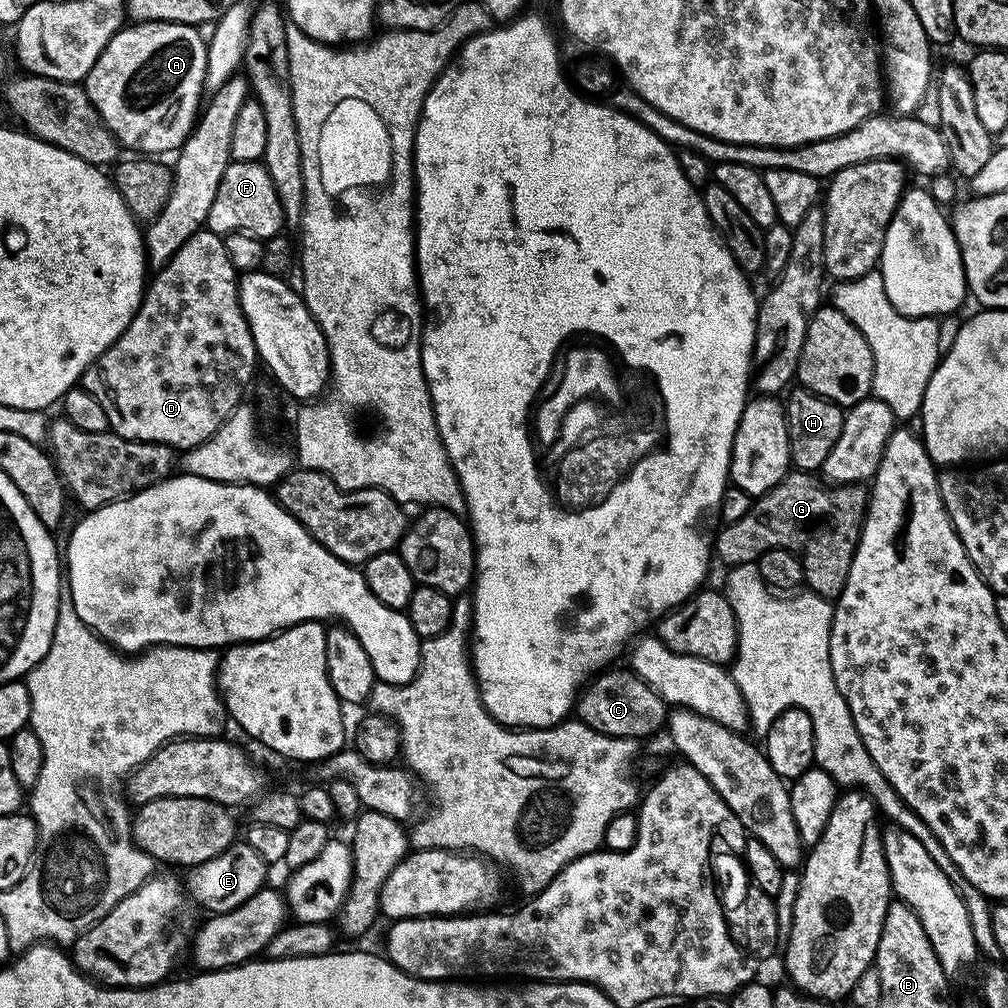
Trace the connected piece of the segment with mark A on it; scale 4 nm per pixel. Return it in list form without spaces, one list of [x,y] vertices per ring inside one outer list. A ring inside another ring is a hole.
[[[170,22],[129,23],[110,38],[106,50],[94,62],[87,80],[83,81],[90,102],[98,110],[102,122],[125,149],[133,148],[136,154],[175,153],[184,145],[184,139],[196,127],[202,112],[200,95],[205,95],[204,79],[208,46],[199,31],[191,24],[171,24]]]

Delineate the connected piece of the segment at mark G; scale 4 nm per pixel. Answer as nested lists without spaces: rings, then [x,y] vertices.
[[[792,470],[782,482],[778,482],[778,486],[755,497],[743,518],[738,518],[738,522],[724,524],[717,531],[714,537],[714,552],[718,560],[721,560],[724,566],[750,564],[759,560],[766,550],[789,548],[799,556],[804,571],[804,584],[811,591],[825,598],[839,597],[848,577],[852,555],[856,553],[856,543],[860,541],[860,525],[864,523],[864,512],[868,508],[869,489],[860,484],[825,486],[819,479],[816,481],[816,478],[813,473]]]

